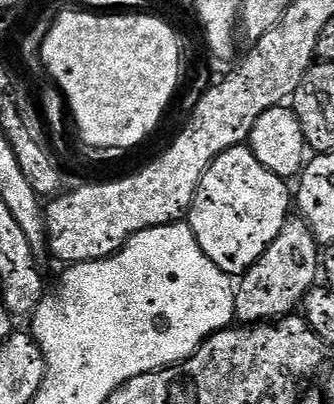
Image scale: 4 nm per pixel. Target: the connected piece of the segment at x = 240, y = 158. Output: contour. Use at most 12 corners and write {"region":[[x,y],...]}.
{"region":[[245,145],[207,167],[187,224],[250,269],[290,216],[286,178]]}

